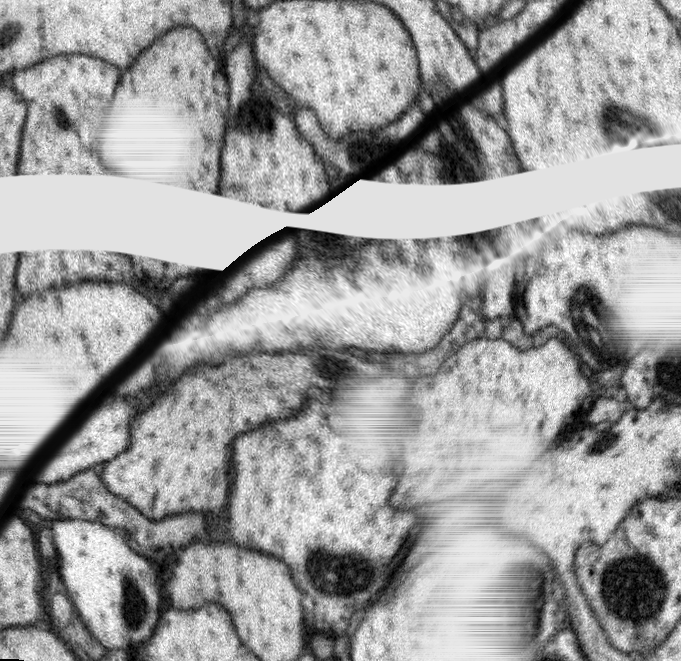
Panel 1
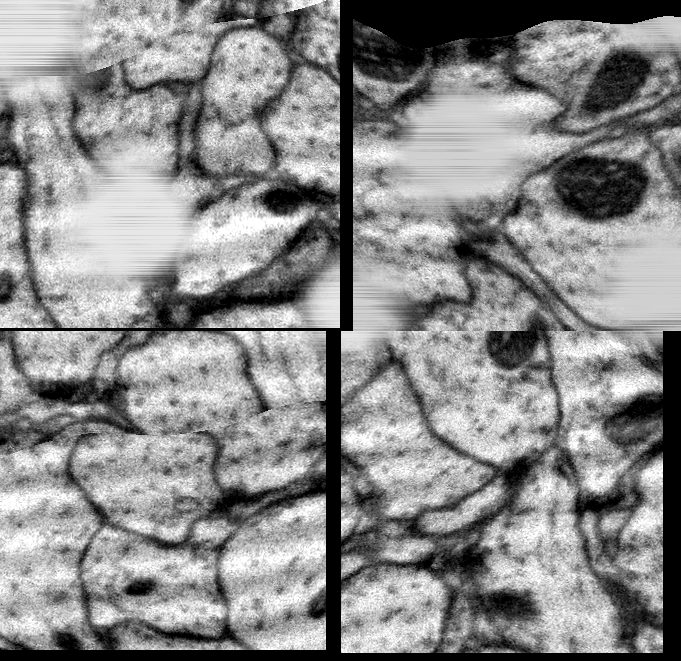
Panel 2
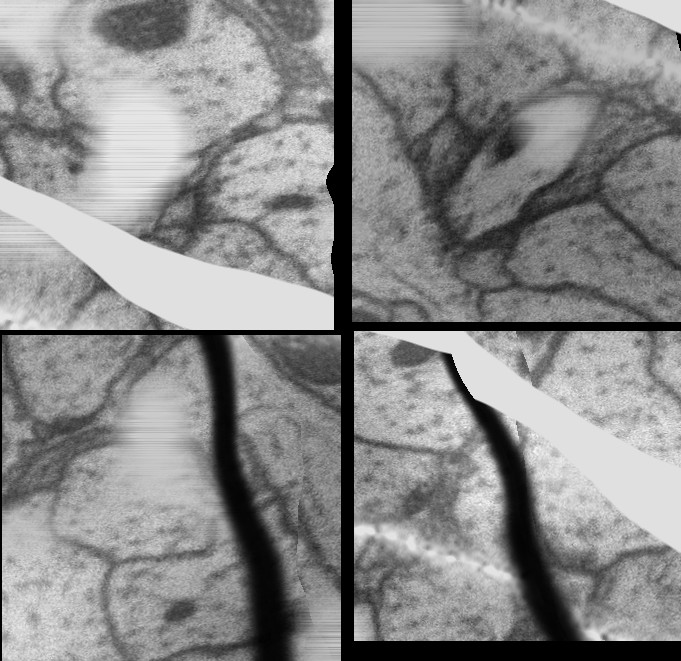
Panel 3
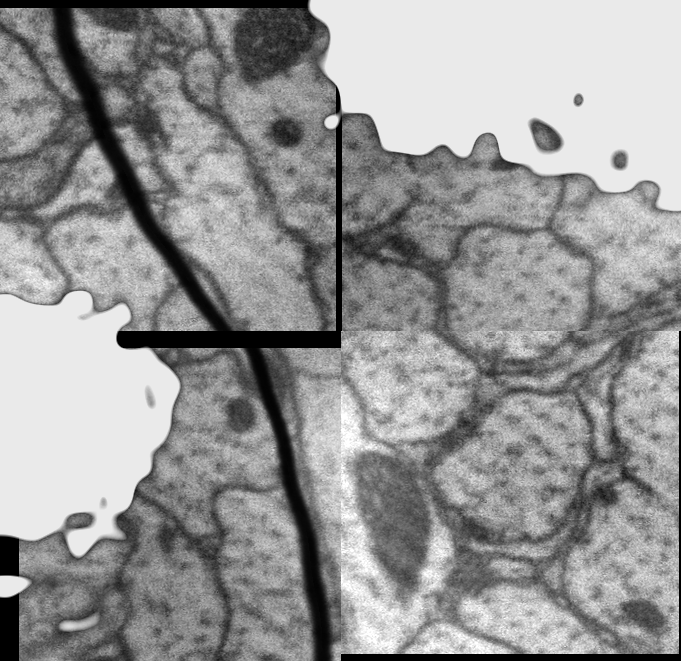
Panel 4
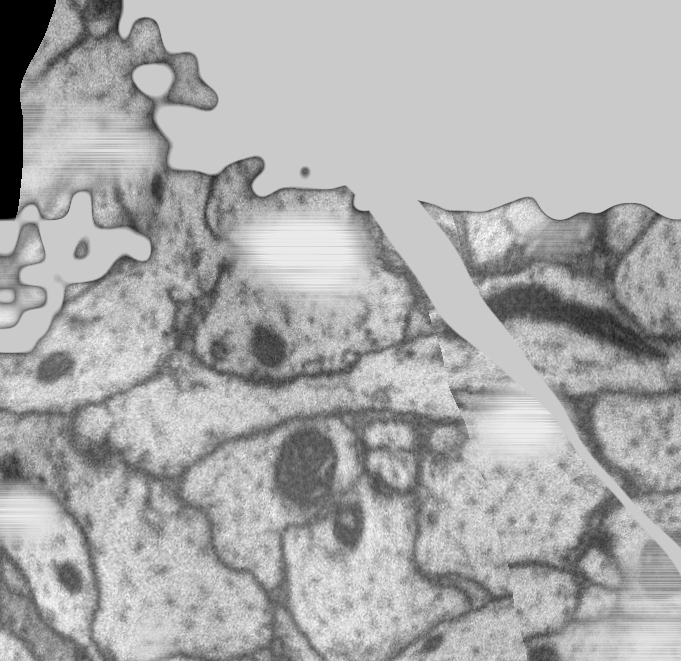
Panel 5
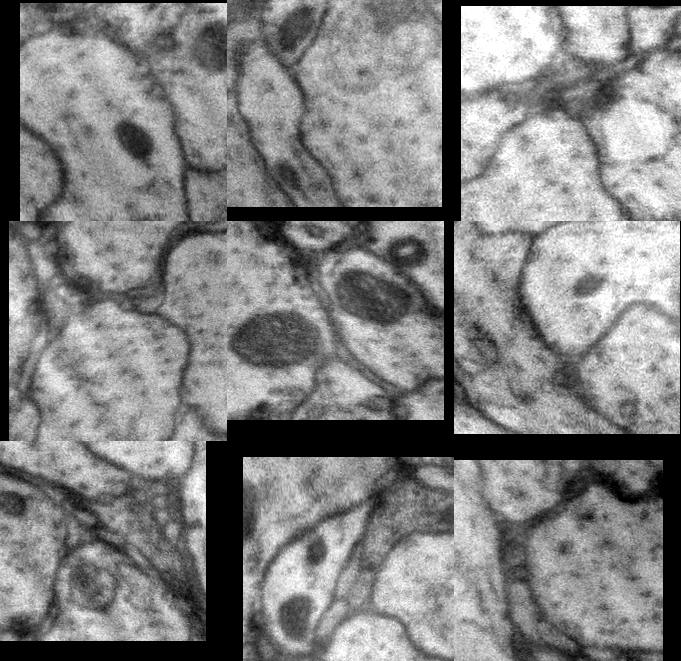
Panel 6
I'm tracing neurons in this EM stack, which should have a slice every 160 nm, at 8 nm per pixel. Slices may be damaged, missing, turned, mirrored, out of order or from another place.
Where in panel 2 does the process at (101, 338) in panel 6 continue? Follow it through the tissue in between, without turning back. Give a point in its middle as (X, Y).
(138, 467)

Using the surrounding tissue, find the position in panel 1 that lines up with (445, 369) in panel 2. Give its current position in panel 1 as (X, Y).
(578, 48)

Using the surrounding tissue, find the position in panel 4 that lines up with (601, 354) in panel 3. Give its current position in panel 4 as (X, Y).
(278, 642)

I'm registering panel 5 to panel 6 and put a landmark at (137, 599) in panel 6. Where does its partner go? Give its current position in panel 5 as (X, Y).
(521, 210)

